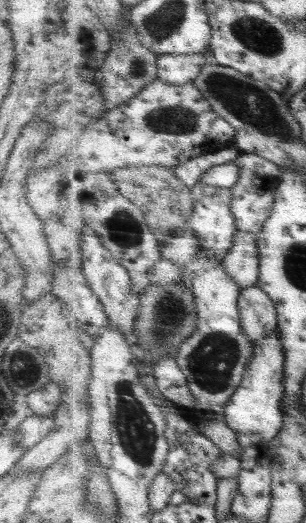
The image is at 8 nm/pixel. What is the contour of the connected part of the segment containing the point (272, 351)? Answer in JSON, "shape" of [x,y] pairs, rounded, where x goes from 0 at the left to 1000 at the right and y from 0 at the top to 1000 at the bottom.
{"shape":[[[912,627],[833,663],[833,681],[804,709],[797,730],[771,748],[742,778],[742,813],[778,828],[853,830],[856,837],[892,843],[931,818],[928,765],[941,757],[931,740],[935,698],[928,642]]]}

